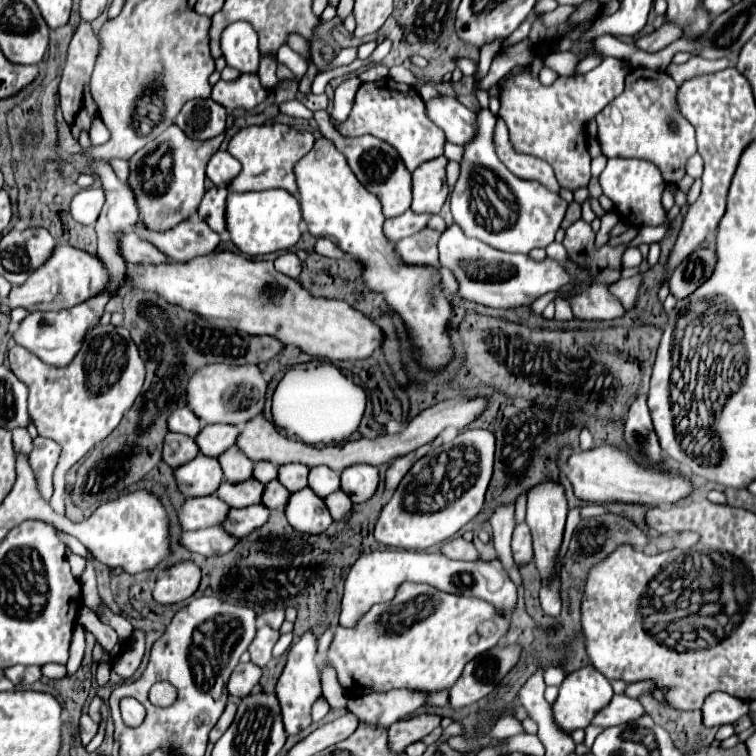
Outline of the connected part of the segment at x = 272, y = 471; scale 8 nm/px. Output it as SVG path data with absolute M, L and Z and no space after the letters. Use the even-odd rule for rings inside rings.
M266 461L256 463L256 465L254 465L254 477L256 477L260 483L266 485L266 483L278 479L278 467L276 467L274 463L266 463Z

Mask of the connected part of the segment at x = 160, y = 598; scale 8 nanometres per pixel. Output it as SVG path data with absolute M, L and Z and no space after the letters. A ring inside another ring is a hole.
M178 563L166 569L166 573L156 581L154 599L162 605L182 603L194 595L200 585L200 569L192 563Z

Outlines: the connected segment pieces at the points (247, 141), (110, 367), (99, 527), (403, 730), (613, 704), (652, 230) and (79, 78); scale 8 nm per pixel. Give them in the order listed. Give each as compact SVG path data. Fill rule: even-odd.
M254 125L240 129L228 143L228 153L240 161L242 171L226 185L230 193L246 191L264 191L264 189L286 189L296 193L296 183L292 175L294 163L306 155L314 145L314 135L308 131L296 131L288 125Z
M98 325L84 339L80 353L70 367L46 367L24 347L14 345L8 351L12 373L28 387L28 411L38 427L38 435L54 439L60 447L60 459L54 471L56 491L64 493L64 475L78 463L96 443L106 439L132 407L142 391L144 361L126 327Z
M146 489L118 495L116 499L102 503L86 521L64 525L70 535L78 537L92 555L108 565L122 567L126 573L152 571L166 557L170 557L170 519L158 495Z
M416 715L402 721L396 721L388 727L388 747L392 753L404 753L408 745L426 737L432 729L440 725L436 715Z
M614 695L612 701L594 715L592 725L612 727L618 723L630 723L630 719L638 719L642 713L644 707L640 705L638 699L630 699L626 695Z
M662 223L660 227L642 227L638 231L638 235L630 241L630 245L640 245L640 243L652 243L652 241L660 241L666 233L666 223Z
M82 21L70 41L68 47L68 55L66 55L66 63L64 63L64 71L62 71L62 81L60 81L60 109L64 113L66 123L72 129L72 135L78 139L80 129L88 129L90 127L90 119L96 113L96 103L90 97L90 75L96 63L96 55L98 55L98 37L92 31L92 25Z

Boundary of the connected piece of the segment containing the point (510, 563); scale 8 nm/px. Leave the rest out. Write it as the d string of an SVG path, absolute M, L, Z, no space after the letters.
M514 505L498 507L498 511L494 511L494 515L490 519L490 525L492 525L492 543L494 543L494 549L498 553L500 563L508 571L514 585L524 587L520 567L514 563L512 551L510 551L510 537L514 531Z

